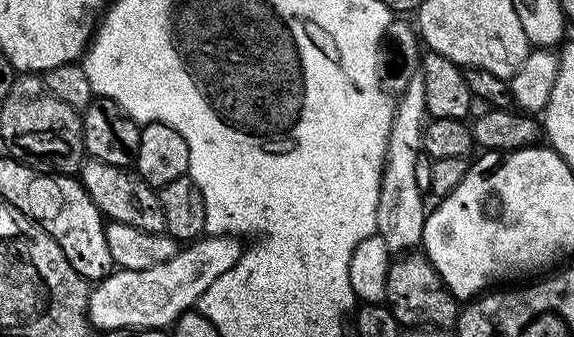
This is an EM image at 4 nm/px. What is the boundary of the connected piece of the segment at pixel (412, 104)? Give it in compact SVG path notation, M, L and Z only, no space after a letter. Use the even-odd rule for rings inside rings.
M414 74L408 89L397 96L392 129L388 133L386 164L382 170L380 201L376 209L376 233L383 237L392 255L399 255L417 248L422 241L428 207L424 205L424 192L415 178L416 157L422 145L422 133L428 116L424 105L424 81L421 74Z

